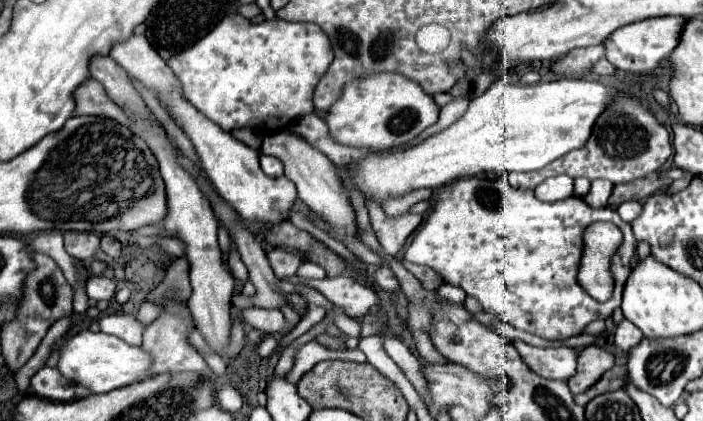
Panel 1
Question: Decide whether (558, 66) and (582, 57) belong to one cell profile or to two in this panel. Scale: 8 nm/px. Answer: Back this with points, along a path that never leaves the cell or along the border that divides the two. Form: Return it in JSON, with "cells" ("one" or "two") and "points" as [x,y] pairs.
{"cells":"one","points":[[571,64]]}

